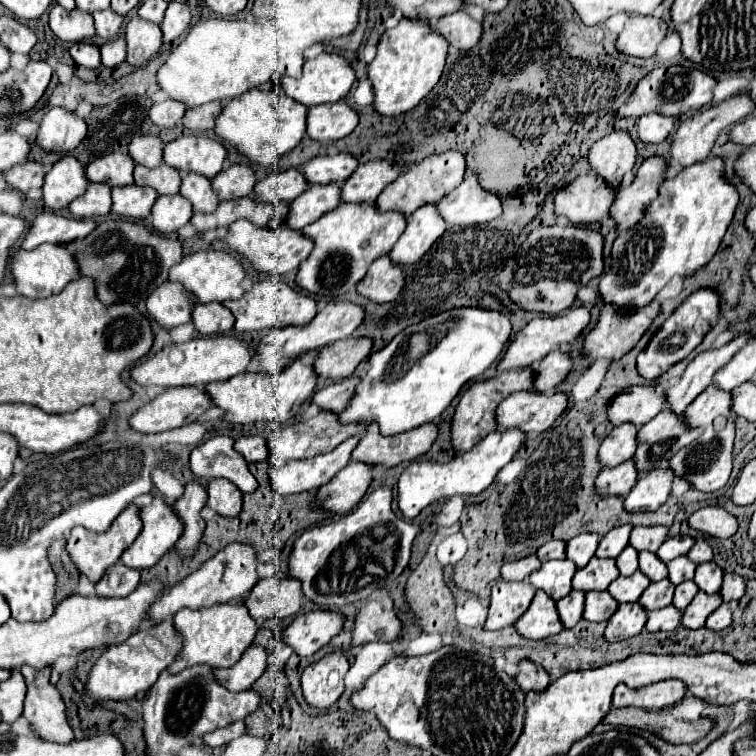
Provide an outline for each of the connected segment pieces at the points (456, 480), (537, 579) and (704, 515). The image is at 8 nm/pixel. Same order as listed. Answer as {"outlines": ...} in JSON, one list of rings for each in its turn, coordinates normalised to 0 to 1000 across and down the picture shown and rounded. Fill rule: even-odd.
{"outlines":[[[[685,565],[669,567],[669,570],[651,570],[643,581],[638,581],[632,589],[627,589],[622,597],[603,602],[595,612],[579,615],[579,612],[558,612],[545,610],[526,636],[526,671],[534,679],[537,687],[548,687],[563,668],[593,660],[601,655],[632,655],[638,652],[651,634],[659,628],[659,623],[683,602],[683,597],[690,591],[696,581],[696,573]]],[[[733,739],[722,742],[712,755],[701,761],[701,771],[720,784],[725,784],[733,795],[749,790],[757,779],[757,763],[762,758],[762,747],[754,739]]],[[[929,671],[910,687],[913,697],[950,713],[963,713],[976,700],[976,687],[955,671]]]]}

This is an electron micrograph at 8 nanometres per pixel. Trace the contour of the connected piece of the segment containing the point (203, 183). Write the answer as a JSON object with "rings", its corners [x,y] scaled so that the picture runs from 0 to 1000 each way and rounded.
{"rings":[[[246,229],[241,234],[238,258],[246,261],[249,266],[254,266],[257,279],[272,279],[272,282],[278,282],[291,269],[288,255],[278,245],[278,237],[267,234],[262,229]]]}

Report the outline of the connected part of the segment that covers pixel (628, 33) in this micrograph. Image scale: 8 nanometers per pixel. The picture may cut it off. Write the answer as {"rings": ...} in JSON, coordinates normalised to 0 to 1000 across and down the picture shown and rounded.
{"rings":[[[833,20],[825,41],[817,46],[815,65],[839,75],[862,75],[881,44],[884,33],[878,25],[862,20]]]}

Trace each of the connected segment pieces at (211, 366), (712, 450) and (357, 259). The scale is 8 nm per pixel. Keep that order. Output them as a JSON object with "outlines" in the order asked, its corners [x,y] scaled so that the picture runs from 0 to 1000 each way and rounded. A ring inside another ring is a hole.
{"outlines":[[[[283,443],[283,446],[259,446],[238,456],[222,456],[198,472],[193,480],[183,483],[175,491],[175,499],[185,509],[212,509],[234,512],[255,509],[270,515],[280,504],[299,504],[315,493],[323,493],[333,478],[333,462],[315,446]]],[[[942,507],[929,517],[929,522],[923,522],[910,536],[910,541],[905,544],[905,552],[915,565],[929,565],[931,575],[915,589],[910,589],[907,594],[897,597],[886,610],[886,620],[892,620],[894,628],[907,631],[926,649],[934,649],[934,652],[947,649],[960,642],[968,623],[968,586],[971,586],[968,522],[950,515]]],[[[495,266],[450,269],[442,279],[402,300],[405,311],[415,313],[415,335],[397,351],[394,377],[418,396],[450,396],[471,380],[495,343],[516,335],[534,303],[537,287],[529,279],[503,279]]]]}

